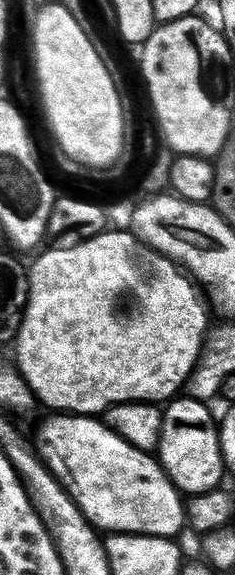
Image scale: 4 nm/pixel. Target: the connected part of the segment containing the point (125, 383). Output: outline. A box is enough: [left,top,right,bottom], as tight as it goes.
[16,231,210,415]

